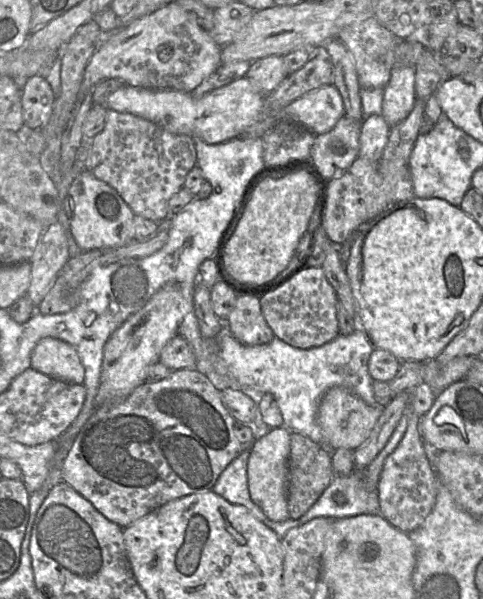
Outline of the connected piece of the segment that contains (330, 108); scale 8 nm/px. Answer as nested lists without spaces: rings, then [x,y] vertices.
[[[332,85],[314,89],[275,114],[276,123],[287,120],[315,135],[329,132],[345,114],[342,96]]]

